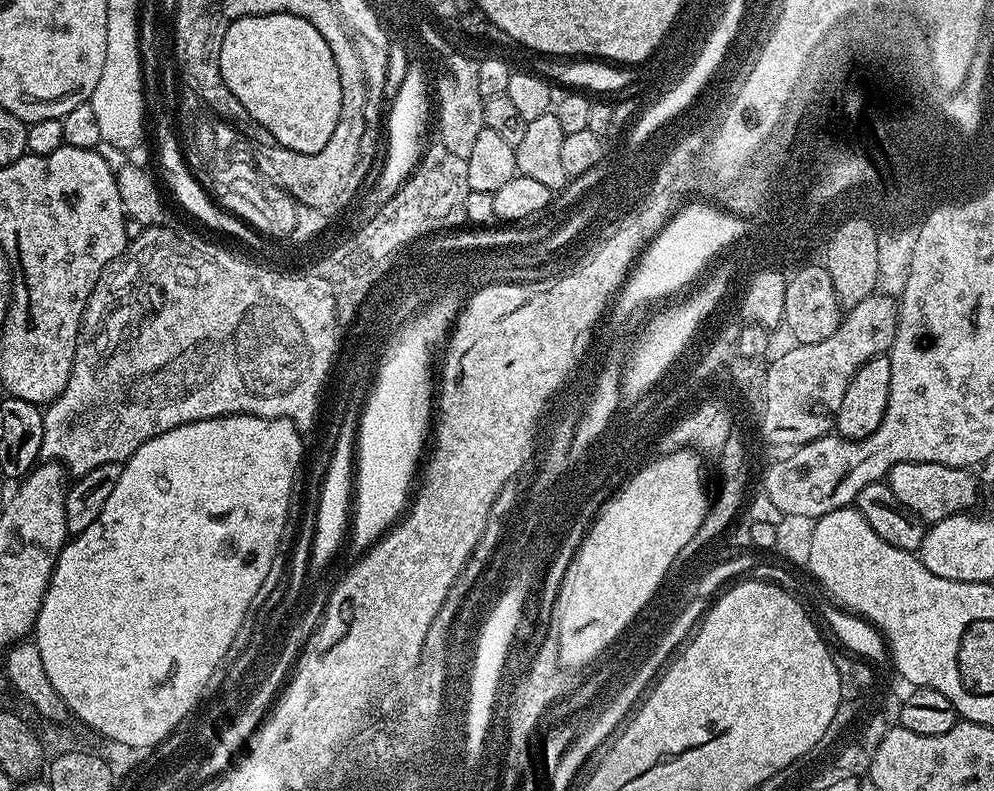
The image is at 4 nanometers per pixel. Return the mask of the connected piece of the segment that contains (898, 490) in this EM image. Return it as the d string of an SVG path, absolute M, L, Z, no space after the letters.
M902 462L888 471L886 483L892 489L894 498L902 502L902 506L906 506L925 522L935 522L952 516L955 512L975 509L976 480L971 476L972 474L967 468L923 464L922 462Z

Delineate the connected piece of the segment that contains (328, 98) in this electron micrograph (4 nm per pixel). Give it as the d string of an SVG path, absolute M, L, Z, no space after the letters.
M285 12L238 18L222 38L220 69L234 98L274 134L277 144L302 154L318 154L326 146L338 125L342 87L326 38L306 18Z

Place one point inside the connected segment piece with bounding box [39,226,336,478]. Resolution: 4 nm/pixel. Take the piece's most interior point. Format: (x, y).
(229, 340)

